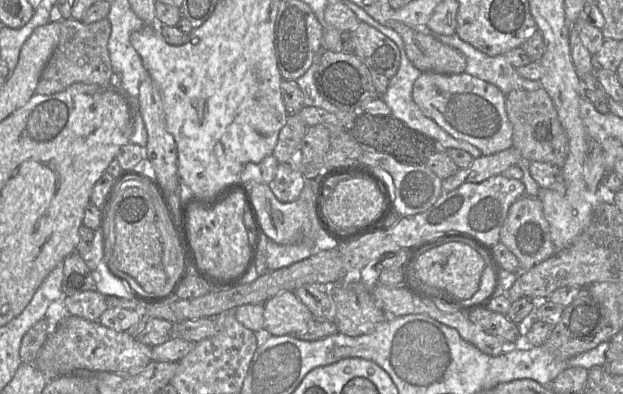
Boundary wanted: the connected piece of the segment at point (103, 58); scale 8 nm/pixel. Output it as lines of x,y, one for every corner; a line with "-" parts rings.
73,18
60,21
60,39
48,60
36,87
36,94
51,95
64,91
74,83
108,84
113,68
108,51
111,25
108,18
85,24

